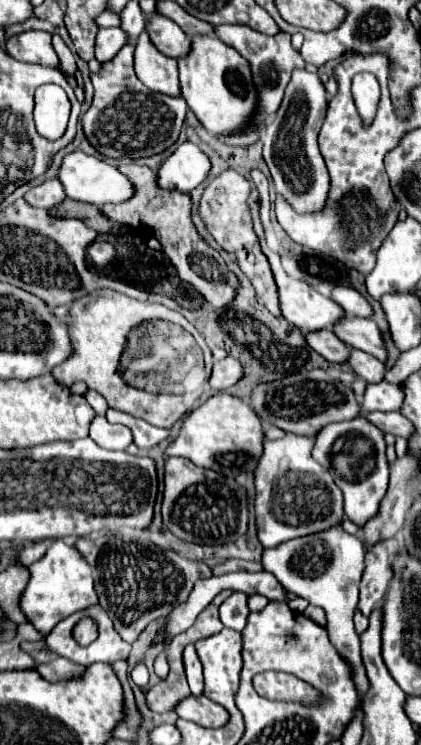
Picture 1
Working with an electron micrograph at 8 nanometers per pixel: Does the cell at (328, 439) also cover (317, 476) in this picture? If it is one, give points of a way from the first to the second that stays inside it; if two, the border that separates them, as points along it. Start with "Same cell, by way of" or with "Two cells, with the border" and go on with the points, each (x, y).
Two cells, with the border (315, 438), (312, 455), (321, 466), (328, 469), (330, 475), (335, 479), (336, 485), (340, 486), (344, 496), (345, 518)

